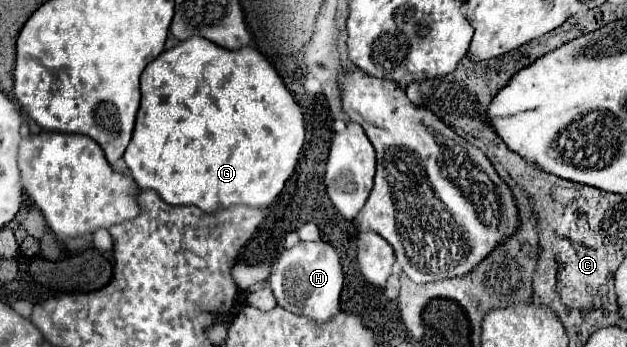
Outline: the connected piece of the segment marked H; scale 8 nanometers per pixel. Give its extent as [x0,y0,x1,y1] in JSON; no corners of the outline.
[270,241,342,323]

